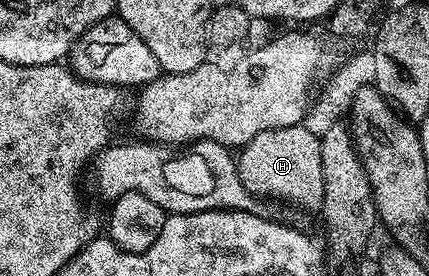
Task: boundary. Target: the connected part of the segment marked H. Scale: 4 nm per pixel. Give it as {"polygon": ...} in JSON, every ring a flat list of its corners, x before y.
{"polygon":[[295,124,278,130,262,130,258,138,250,138,250,142,239,149,235,161,238,178,242,178,242,186,246,186,250,194,289,200,300,208,319,209,323,205,320,137,315,131,312,133,308,126]]}

